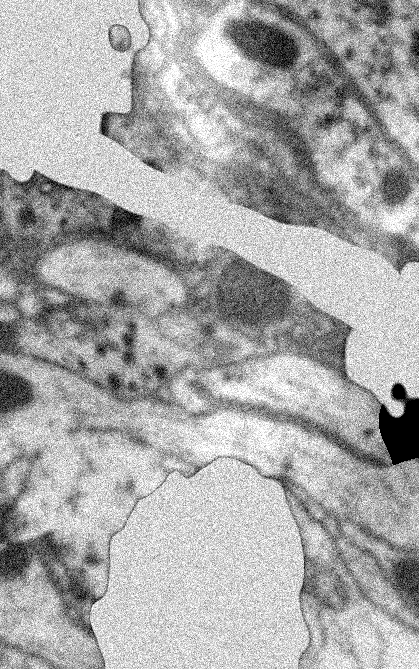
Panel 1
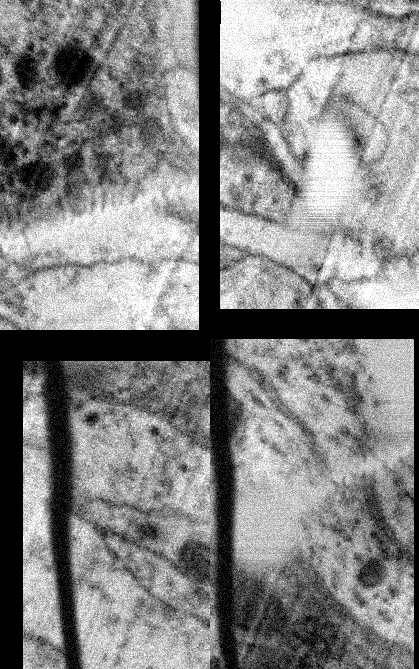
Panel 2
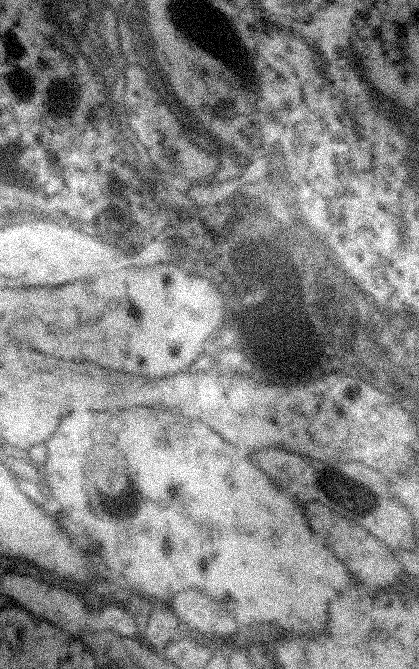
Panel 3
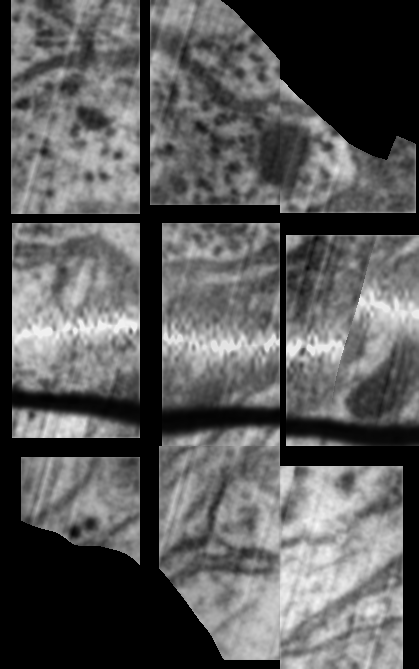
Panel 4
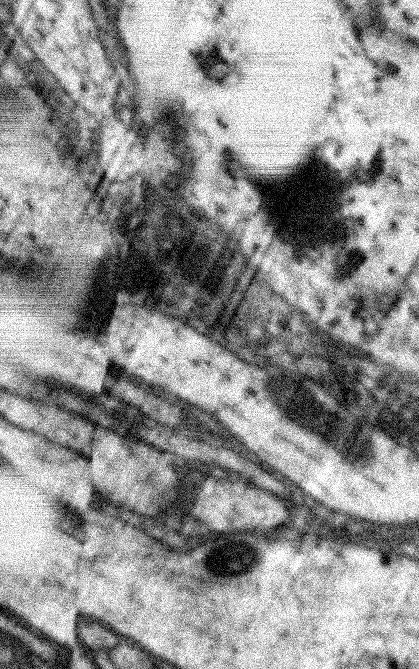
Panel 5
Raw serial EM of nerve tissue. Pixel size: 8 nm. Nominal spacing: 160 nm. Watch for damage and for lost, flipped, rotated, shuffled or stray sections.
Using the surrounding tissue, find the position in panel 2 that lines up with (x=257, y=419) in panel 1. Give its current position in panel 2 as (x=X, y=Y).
(x=79, y=415)

